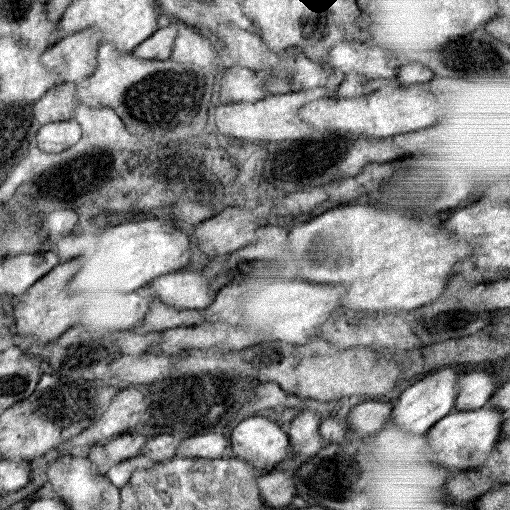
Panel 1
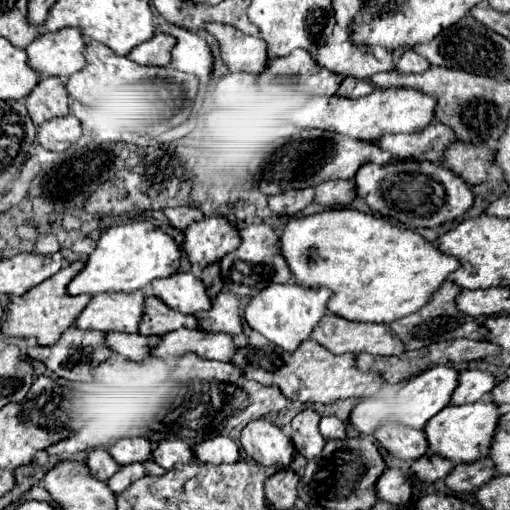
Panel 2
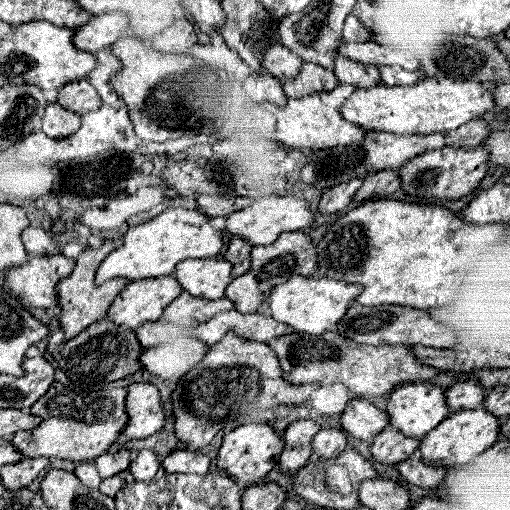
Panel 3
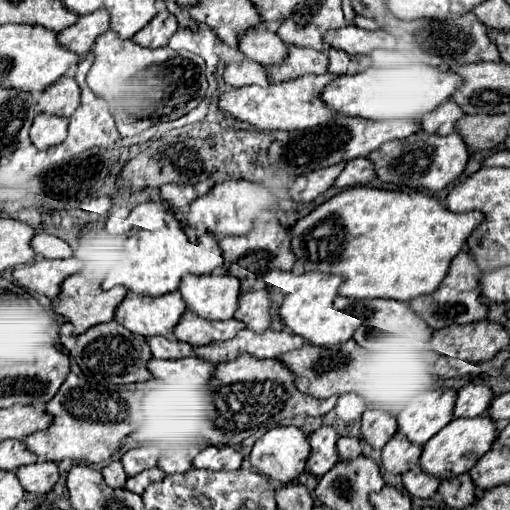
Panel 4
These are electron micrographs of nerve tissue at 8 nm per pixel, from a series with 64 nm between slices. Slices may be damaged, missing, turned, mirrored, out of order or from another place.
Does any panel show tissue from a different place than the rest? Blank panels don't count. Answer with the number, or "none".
none

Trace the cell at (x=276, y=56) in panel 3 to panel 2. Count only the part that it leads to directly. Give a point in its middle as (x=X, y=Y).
(x=244, y=52)

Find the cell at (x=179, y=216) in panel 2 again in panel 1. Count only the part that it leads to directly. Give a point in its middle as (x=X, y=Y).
(x=190, y=213)

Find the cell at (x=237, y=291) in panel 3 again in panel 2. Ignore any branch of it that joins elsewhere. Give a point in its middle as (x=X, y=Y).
(x=226, y=317)

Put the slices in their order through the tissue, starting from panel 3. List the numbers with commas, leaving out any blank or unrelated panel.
3, 4, 1, 2

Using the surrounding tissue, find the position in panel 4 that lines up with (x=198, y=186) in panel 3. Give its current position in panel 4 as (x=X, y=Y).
(x=168, y=172)

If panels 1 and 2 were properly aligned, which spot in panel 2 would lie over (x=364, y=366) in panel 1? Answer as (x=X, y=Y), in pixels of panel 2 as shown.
(x=361, y=368)

